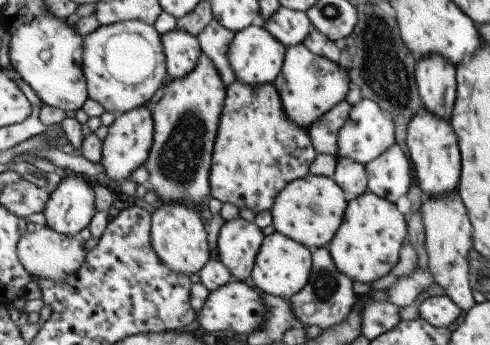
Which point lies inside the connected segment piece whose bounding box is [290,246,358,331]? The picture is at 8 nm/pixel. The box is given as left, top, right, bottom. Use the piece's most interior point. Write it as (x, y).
(327, 299)

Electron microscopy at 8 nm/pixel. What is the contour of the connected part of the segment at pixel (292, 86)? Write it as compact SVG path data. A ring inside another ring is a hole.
M304 43L287 47L280 74L273 82L286 116L304 130L340 101L346 101L346 94L355 84L349 70L343 71L333 60L310 52Z

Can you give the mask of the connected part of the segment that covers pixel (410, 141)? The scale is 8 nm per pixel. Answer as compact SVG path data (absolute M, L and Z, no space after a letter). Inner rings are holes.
M426 108L416 113L407 128L407 145L411 166L424 198L456 191L461 177L461 152L456 133L448 119L440 118Z

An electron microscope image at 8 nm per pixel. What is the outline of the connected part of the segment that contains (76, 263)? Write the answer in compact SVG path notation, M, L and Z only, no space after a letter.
M37 225L34 232L26 231L17 242L17 255L22 266L33 278L45 278L64 283L86 262L88 250L79 236L66 236L48 225Z

